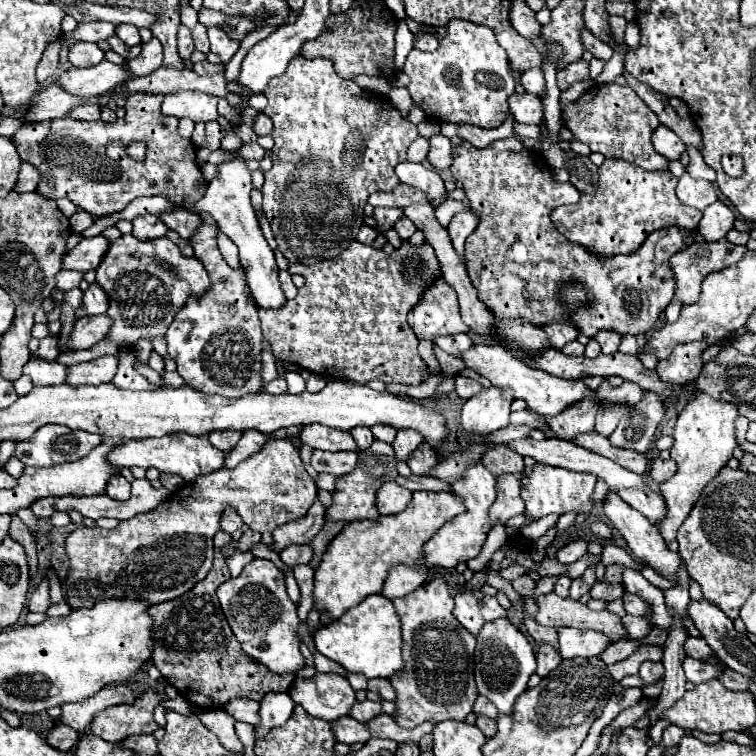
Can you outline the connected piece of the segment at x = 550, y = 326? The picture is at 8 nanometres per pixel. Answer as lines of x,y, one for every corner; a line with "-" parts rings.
569,321
567,323
547,323
547,327
543,327
543,329
551,341
551,347
555,347
555,349
563,349
565,343
575,341
579,335
579,329
575,325
571,325

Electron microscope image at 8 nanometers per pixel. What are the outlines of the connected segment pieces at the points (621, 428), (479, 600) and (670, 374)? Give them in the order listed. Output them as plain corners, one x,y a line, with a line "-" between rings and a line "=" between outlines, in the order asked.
645,393
643,399
633,405
619,421
609,441
617,447
625,447
637,453
647,453
655,441
655,429
665,415
665,403
655,393
=
461,591
455,595
455,611
453,615
459,619
459,623
473,635
479,633
479,629
487,621
495,621
497,617
505,617
505,609
497,603
495,597
485,595
481,591
=
683,343
673,349
669,359
659,359
657,371
661,381
671,385
687,385
695,381
703,369
701,355
707,351
703,343

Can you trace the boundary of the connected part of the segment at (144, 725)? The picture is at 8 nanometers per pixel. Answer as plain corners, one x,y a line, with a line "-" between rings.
147,689
131,705
115,705
101,711
91,723
91,729
95,735
111,743
119,743
129,735
153,733
159,727
153,719
153,711
161,701
163,697
159,693

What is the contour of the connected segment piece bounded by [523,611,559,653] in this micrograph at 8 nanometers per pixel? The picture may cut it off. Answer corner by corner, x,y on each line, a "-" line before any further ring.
523,611
523,621
525,621
525,627
527,627
527,633
529,633
537,643
549,643
549,645
553,645
555,651
559,653
559,649
557,649
557,645
559,645
557,629
553,627
543,627
543,625
535,623
535,619
533,619
531,615
527,615
525,611

